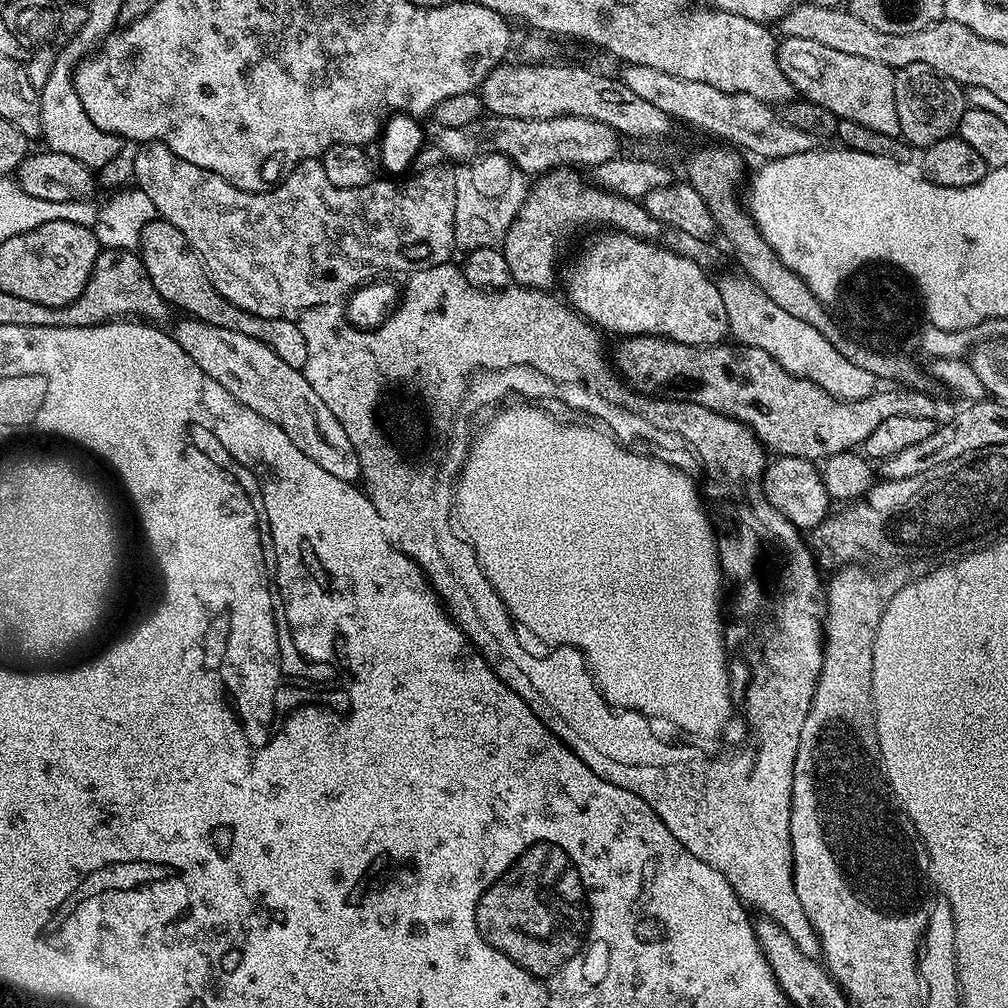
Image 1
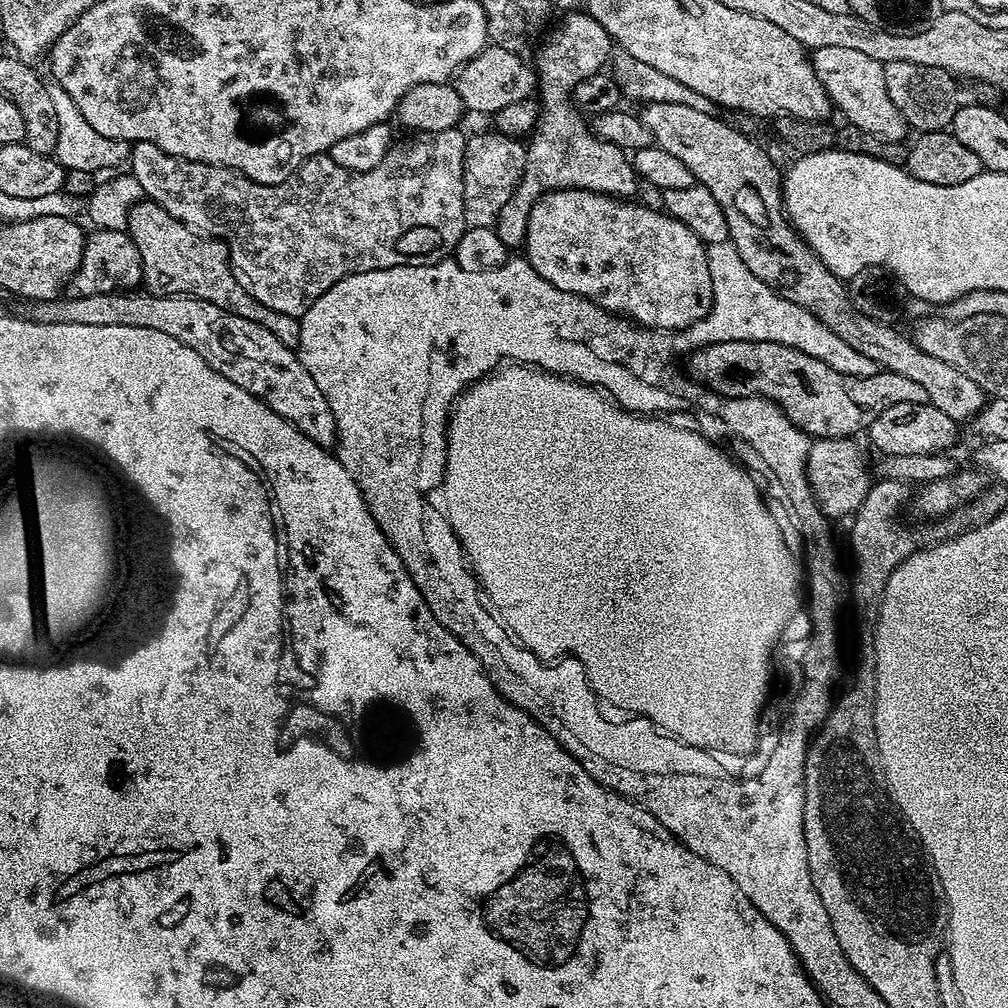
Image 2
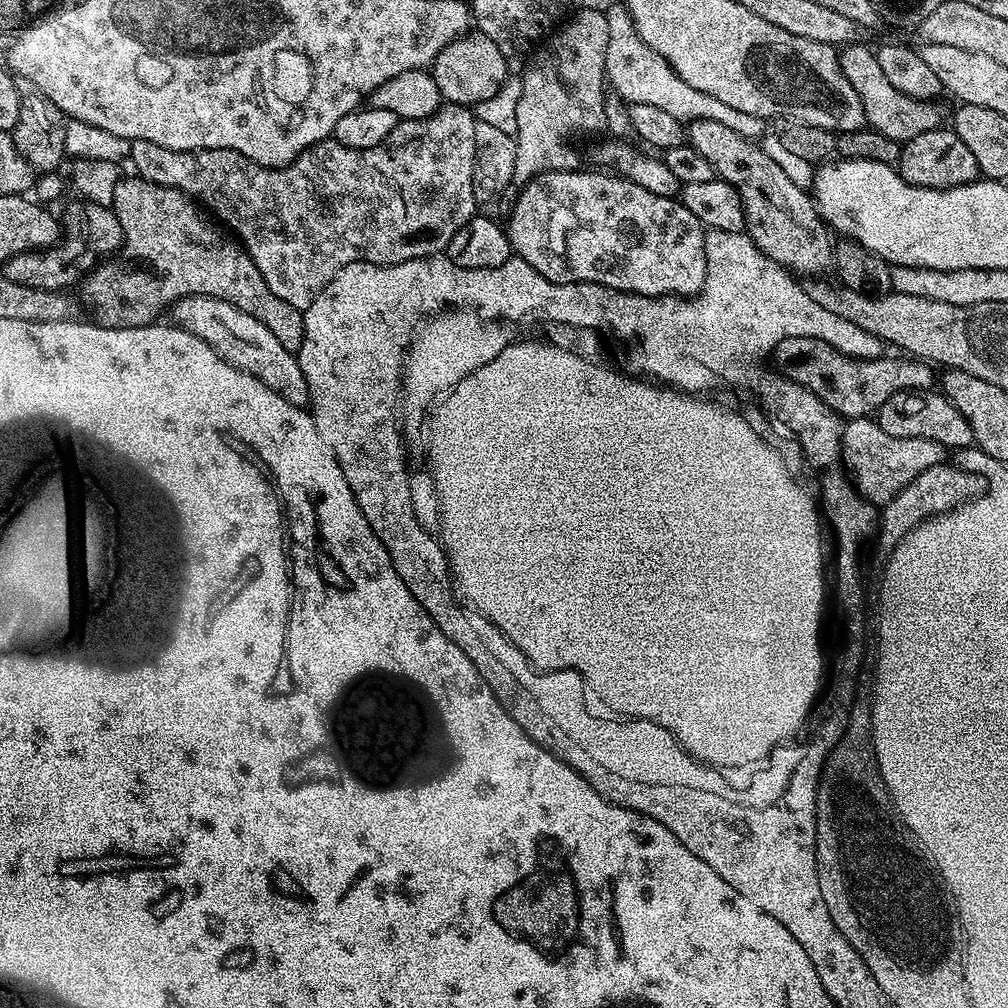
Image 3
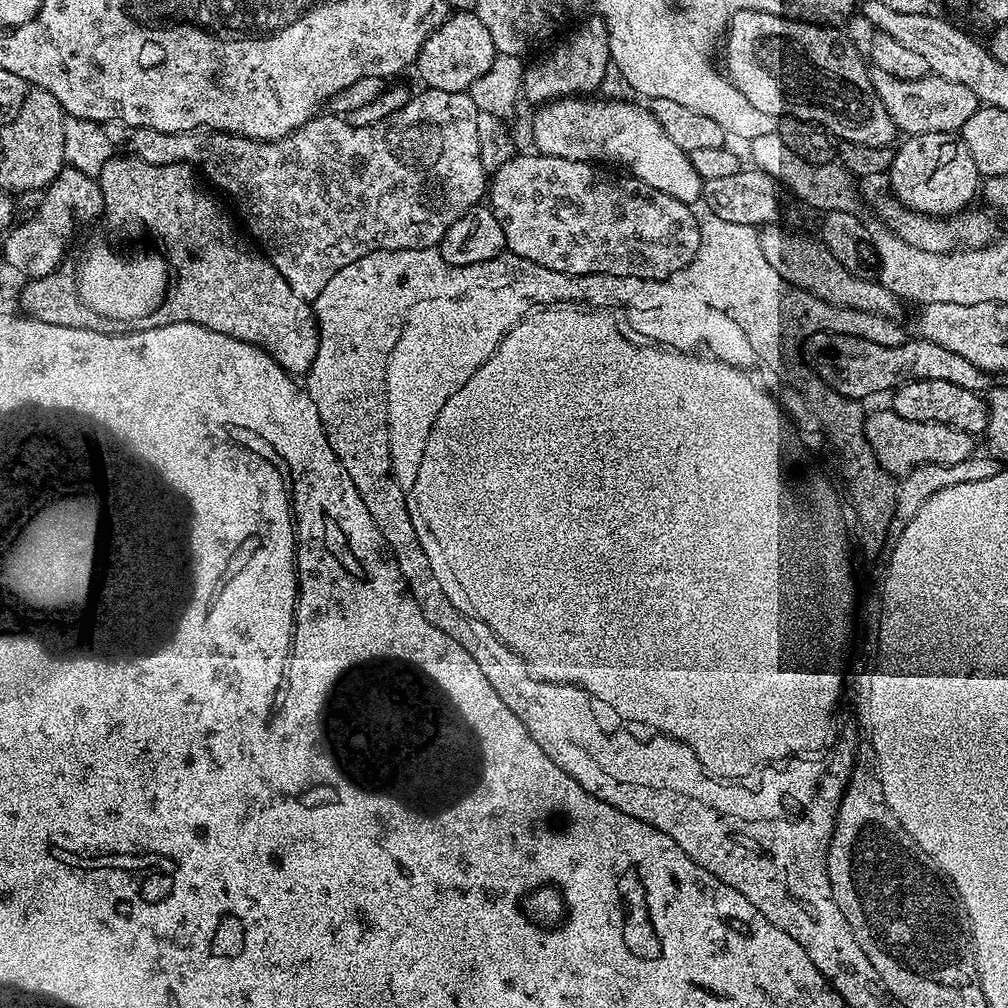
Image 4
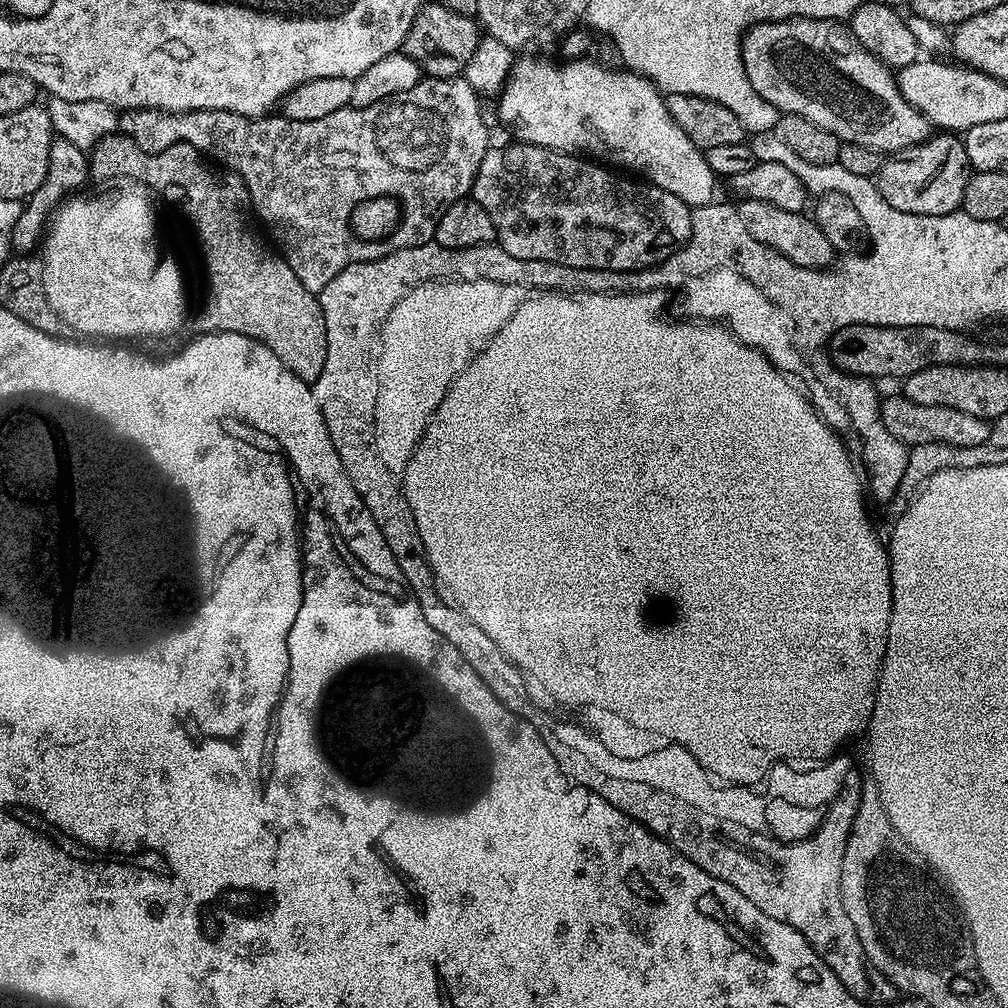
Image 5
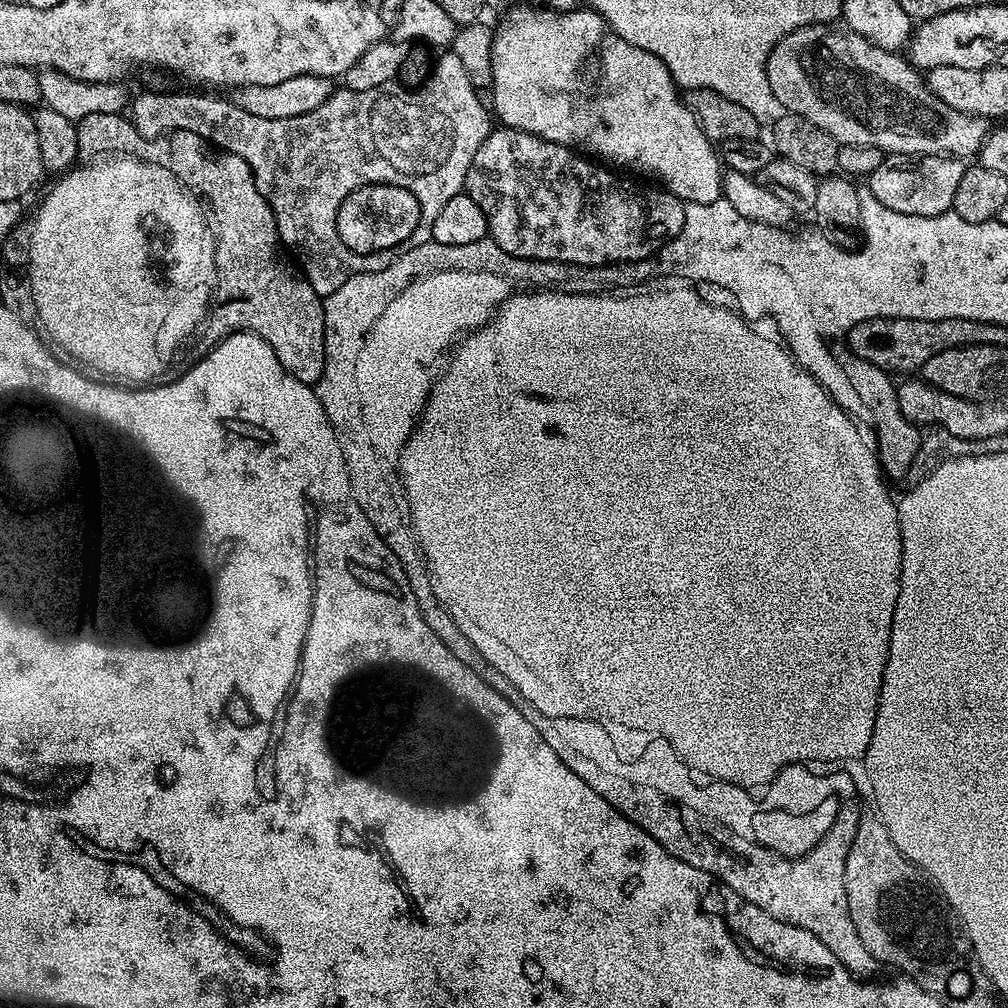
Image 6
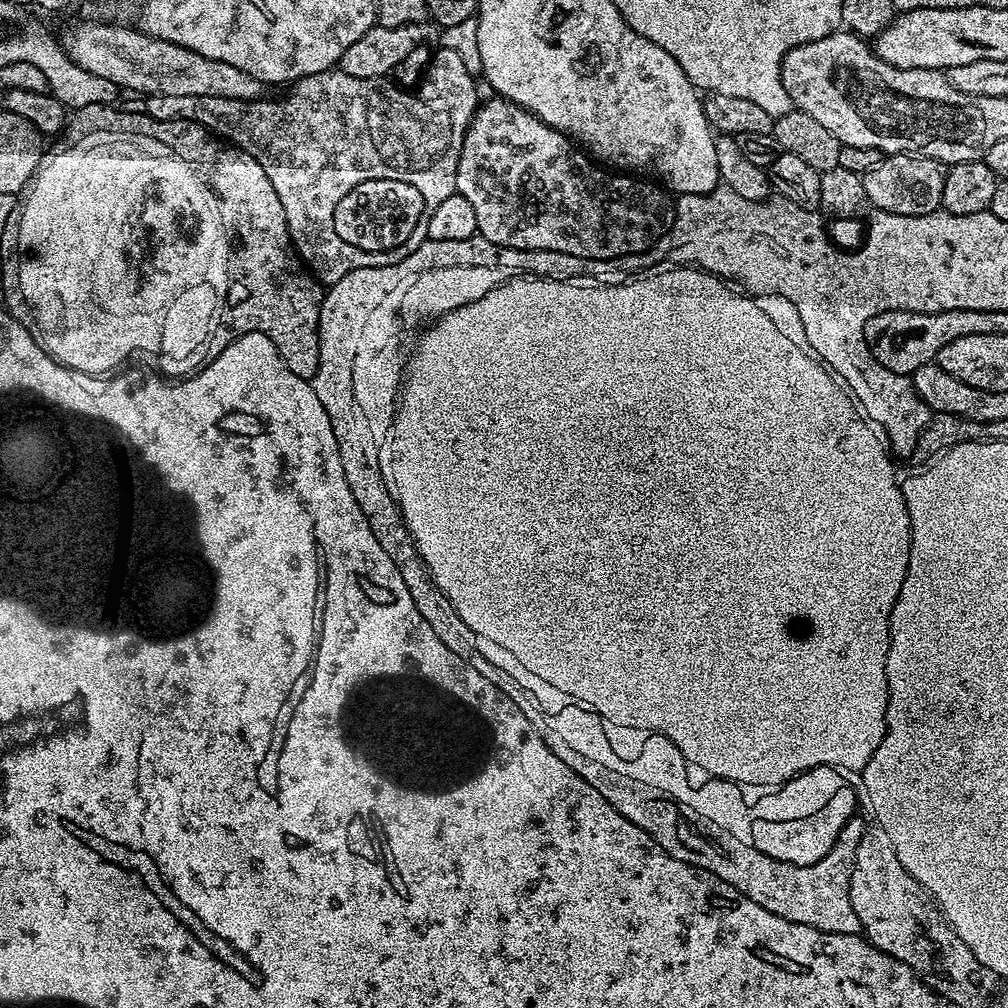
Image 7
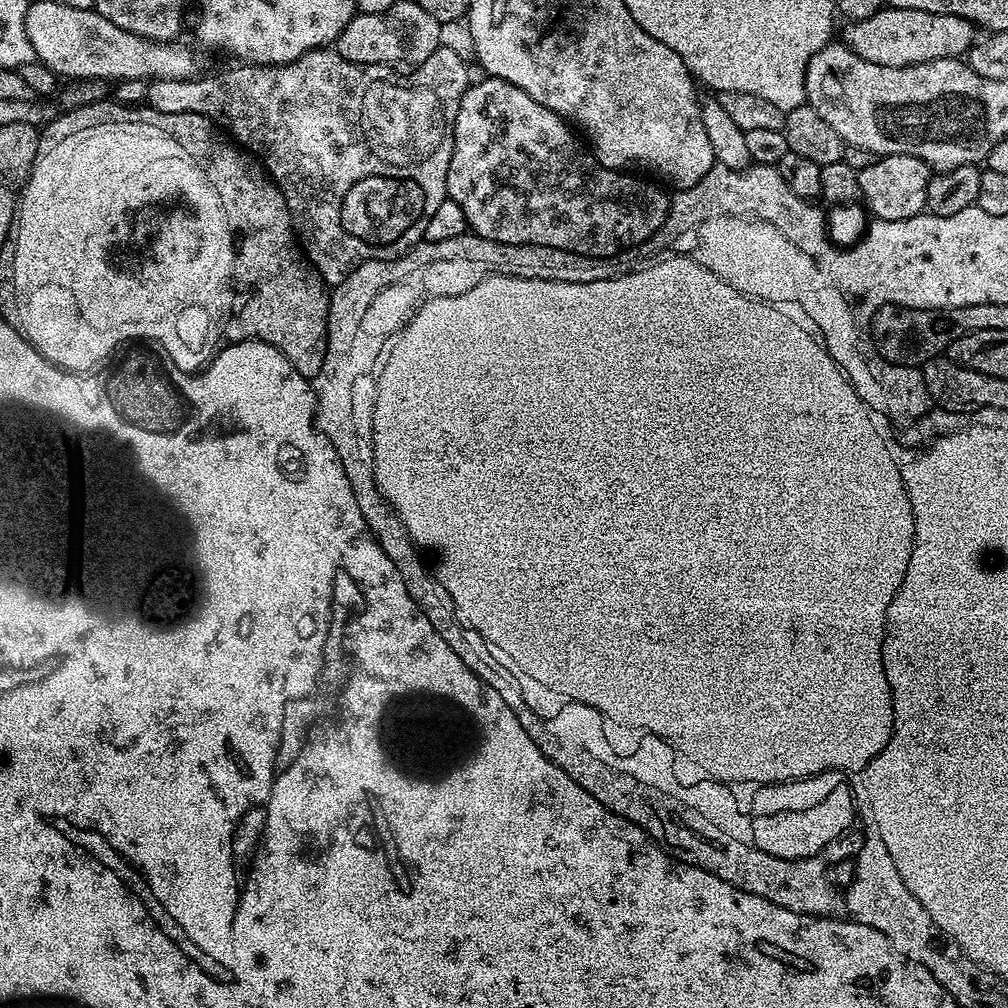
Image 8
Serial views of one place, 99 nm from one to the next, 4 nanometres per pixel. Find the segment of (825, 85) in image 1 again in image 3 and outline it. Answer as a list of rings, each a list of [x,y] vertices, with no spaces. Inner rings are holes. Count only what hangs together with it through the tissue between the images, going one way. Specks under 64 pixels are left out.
[[[853,42],[841,47],[838,52],[840,69],[850,86],[858,94],[861,106],[864,107],[864,119],[870,125],[872,131],[886,134],[886,138],[894,138],[901,142],[907,142],[918,138],[918,134],[929,132],[941,127],[940,112],[936,106],[929,106],[925,101],[915,100],[890,86],[882,66],[878,66],[878,58],[875,51],[861,42]]]

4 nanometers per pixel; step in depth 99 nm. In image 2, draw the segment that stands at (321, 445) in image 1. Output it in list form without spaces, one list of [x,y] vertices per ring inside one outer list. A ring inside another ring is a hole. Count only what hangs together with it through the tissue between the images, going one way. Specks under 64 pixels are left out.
[[[121,290],[103,292],[102,294],[81,294],[68,296],[61,294],[54,300],[34,300],[27,305],[27,319],[35,324],[77,324],[78,326],[138,326],[142,330],[158,330],[162,334],[170,334],[170,338],[178,338],[186,346],[190,346],[211,369],[217,370],[224,378],[230,379],[236,386],[241,386],[248,393],[258,397],[268,408],[280,417],[294,424],[300,432],[316,444],[331,447],[336,440],[337,427],[330,411],[325,395],[318,388],[317,380],[310,377],[310,372],[299,358],[299,355],[288,348],[264,326],[255,321],[229,314],[224,309],[193,296],[152,296],[145,290]]]

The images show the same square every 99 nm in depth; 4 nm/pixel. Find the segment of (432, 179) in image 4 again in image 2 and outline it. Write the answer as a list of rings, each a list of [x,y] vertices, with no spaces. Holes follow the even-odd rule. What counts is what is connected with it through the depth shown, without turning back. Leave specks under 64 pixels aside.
[[[454,127],[450,130],[418,132],[409,135],[409,140],[404,140],[401,144],[400,141],[393,143],[392,147],[388,149],[386,158],[382,158],[382,162],[378,162],[378,166],[365,172],[346,170],[342,166],[338,166],[338,162],[334,162],[326,154],[312,156],[308,160],[304,160],[294,175],[286,178],[281,184],[259,184],[246,178],[240,172],[236,172],[233,168],[224,168],[221,164],[187,160],[181,156],[171,156],[166,154],[166,150],[154,146],[154,142],[135,142],[132,144],[130,174],[138,180],[149,201],[156,203],[174,218],[195,229],[196,232],[224,241],[228,246],[233,269],[239,273],[243,283],[247,285],[258,302],[264,303],[270,310],[299,318],[323,292],[330,290],[330,286],[334,286],[334,282],[338,282],[350,274],[366,270],[382,270],[390,266],[433,264],[439,260],[447,260],[455,253],[456,243],[462,238],[466,227],[463,216],[463,164],[466,136],[460,131],[459,127]]]

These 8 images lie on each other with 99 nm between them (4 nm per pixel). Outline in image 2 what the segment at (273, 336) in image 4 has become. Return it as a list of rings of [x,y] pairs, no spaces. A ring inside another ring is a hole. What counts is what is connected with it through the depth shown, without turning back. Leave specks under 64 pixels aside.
[[[141,200],[131,208],[126,228],[135,245],[142,246],[141,252],[144,252],[148,262],[154,260],[152,256],[160,254],[168,256],[168,266],[184,266],[184,280],[186,286],[190,286],[193,297],[204,299],[226,312],[236,308],[236,304],[232,304],[232,292],[236,292],[240,280],[231,265],[224,241],[196,232],[149,200]]]

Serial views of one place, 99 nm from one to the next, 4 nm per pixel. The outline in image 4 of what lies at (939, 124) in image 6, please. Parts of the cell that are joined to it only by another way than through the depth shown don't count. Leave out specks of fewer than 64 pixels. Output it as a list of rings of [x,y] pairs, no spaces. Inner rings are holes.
[[[742,10],[728,21],[726,35],[722,40],[722,52],[724,48],[724,64],[728,67],[726,75],[734,87],[746,94],[746,99],[755,108],[762,110],[762,114],[779,118],[796,116],[800,120],[821,124],[841,141],[889,147],[893,143],[891,140],[898,136],[898,129],[886,106],[882,106],[882,98],[878,98],[874,90],[870,68],[861,49],[859,52],[836,29],[839,27],[809,22],[804,18],[788,19],[787,15],[775,16],[758,10]]]

